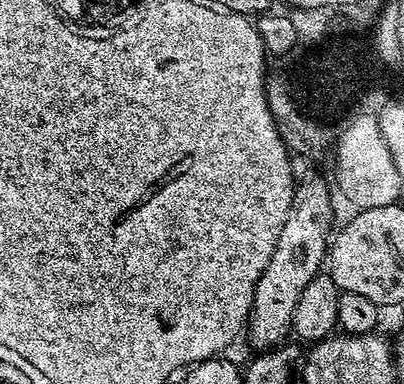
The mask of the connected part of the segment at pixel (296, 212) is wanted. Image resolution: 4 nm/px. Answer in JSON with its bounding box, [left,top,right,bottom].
[244,175,334,351]

